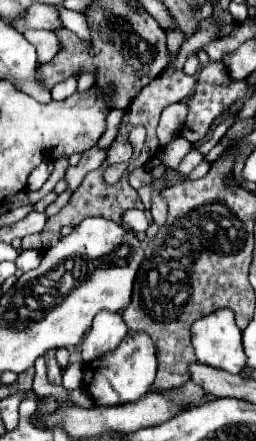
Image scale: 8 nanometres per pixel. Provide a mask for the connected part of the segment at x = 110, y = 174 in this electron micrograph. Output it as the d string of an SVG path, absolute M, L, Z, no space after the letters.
M120 163L108 166L103 173L104 181L106 183L117 183L123 176L126 168L127 165Z

